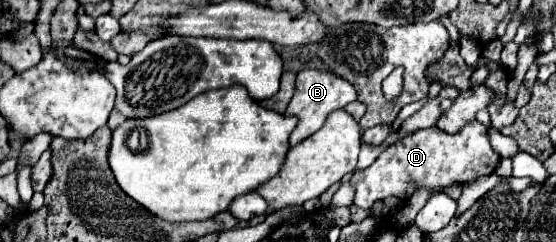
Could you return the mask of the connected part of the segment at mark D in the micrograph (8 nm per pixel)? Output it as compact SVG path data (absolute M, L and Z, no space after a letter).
M474 120L458 134L446 134L434 126L394 142L374 160L372 166L352 174L352 184L356 188L354 204L358 208L370 208L376 200L384 200L384 196L410 200L418 188L428 188L436 194L452 184L464 184L492 174L500 162L500 154L490 146L488 130L490 126Z

